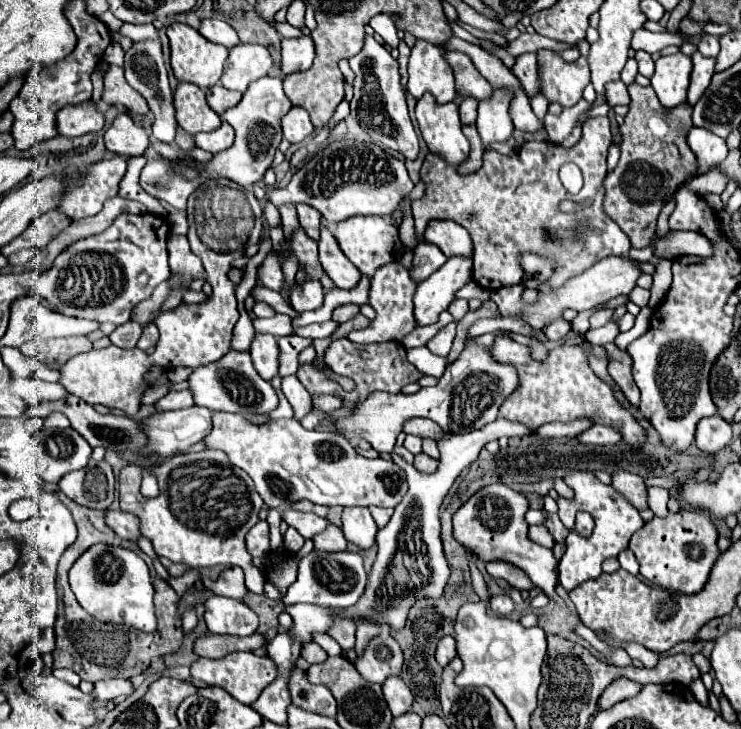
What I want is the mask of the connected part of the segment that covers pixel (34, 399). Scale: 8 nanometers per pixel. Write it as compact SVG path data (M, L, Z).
M11 373L11 387L19 393L29 405L37 405L43 401L57 401L69 397L69 391L63 389L59 383L43 383L39 379L21 379Z

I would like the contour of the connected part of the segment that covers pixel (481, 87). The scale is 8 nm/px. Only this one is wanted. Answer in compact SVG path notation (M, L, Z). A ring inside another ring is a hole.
M445 51L445 59L455 71L455 89L457 89L457 99L461 97L473 97L477 101L489 99L493 93L493 87L489 81L475 69L473 61L469 55L459 53L459 51Z

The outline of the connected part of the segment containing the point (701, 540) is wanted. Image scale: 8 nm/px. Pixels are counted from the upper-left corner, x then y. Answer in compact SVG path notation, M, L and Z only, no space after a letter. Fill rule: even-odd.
M679 511L669 513L667 517L653 517L645 523L629 541L629 549L635 553L641 575L653 585L659 585L669 591L679 591L693 595L703 589L709 579L709 571L719 557L717 549L717 529L711 523L709 515L703 511Z

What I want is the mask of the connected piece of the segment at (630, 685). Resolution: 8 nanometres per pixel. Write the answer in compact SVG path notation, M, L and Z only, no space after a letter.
M615 677L611 685L603 691L599 699L599 709L609 709L609 705L615 705L617 701L629 699L641 691L641 683L635 683L627 677Z

